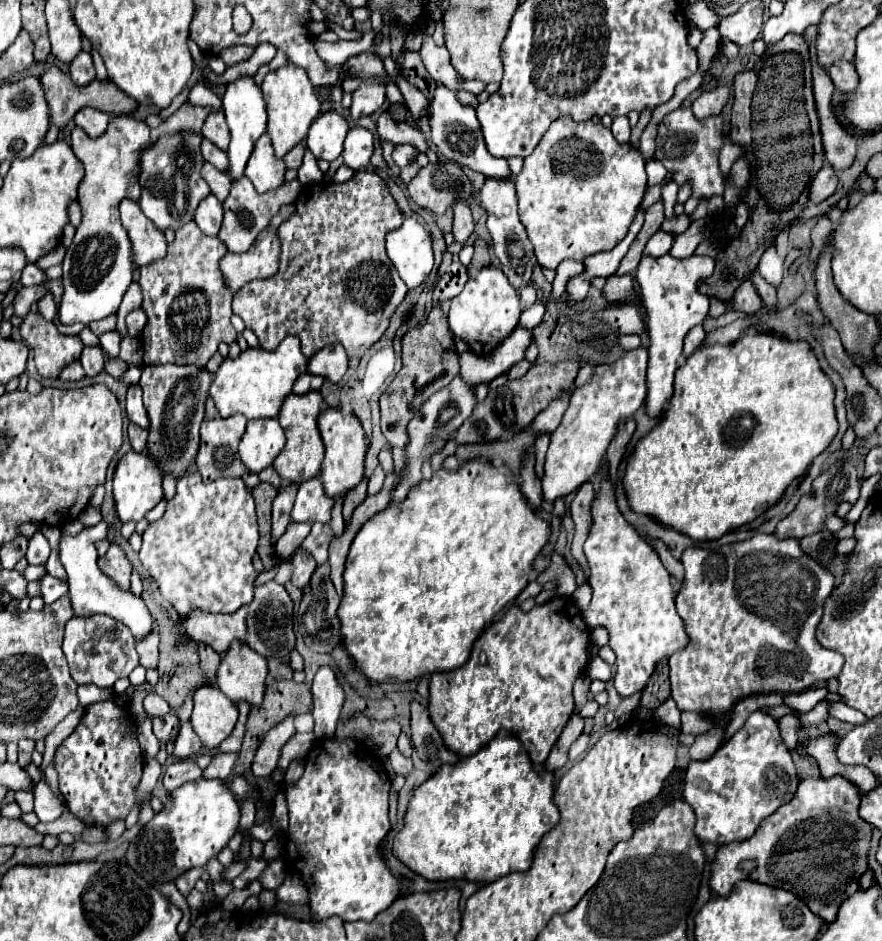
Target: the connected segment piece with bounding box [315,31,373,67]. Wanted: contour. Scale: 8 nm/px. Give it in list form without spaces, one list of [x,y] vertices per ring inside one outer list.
[[[365,31],[359,41],[337,41],[337,43],[323,43],[315,41],[319,57],[325,61],[327,67],[343,65],[349,57],[355,57],[359,53],[365,53],[371,49],[373,43],[373,31]]]

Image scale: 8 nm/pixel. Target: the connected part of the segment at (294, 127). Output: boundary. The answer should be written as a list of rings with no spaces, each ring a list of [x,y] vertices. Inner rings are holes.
[[[283,65],[273,73],[267,73],[263,85],[261,85],[265,105],[267,105],[267,133],[271,137],[271,145],[277,157],[285,157],[297,143],[301,143],[307,137],[311,121],[315,121],[321,101],[317,97],[317,91],[307,79],[307,73],[297,65]]]

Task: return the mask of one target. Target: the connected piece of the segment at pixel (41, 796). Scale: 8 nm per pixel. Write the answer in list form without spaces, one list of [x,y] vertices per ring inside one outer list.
[[[41,781],[35,785],[35,813],[39,817],[39,821],[49,823],[61,817],[63,813],[63,805],[59,803],[59,799],[49,791],[47,781]]]

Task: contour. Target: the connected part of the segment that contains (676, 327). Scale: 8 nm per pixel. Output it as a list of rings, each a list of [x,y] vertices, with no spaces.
[[[663,255],[663,257],[643,257],[639,267],[637,267],[637,273],[635,273],[635,279],[639,281],[641,285],[641,295],[643,295],[643,303],[645,303],[645,311],[647,311],[647,327],[649,327],[649,367],[647,367],[647,401],[645,401],[645,407],[647,407],[647,415],[649,417],[661,417],[671,395],[673,395],[673,375],[677,371],[677,365],[679,365],[679,357],[681,357],[681,349],[683,349],[683,339],[685,335],[697,327],[697,325],[703,325],[703,321],[707,319],[707,311],[709,311],[709,299],[705,295],[699,293],[697,289],[697,283],[701,279],[707,279],[711,277],[715,269],[715,259],[711,257],[691,257],[691,259],[675,259],[671,255]]]

